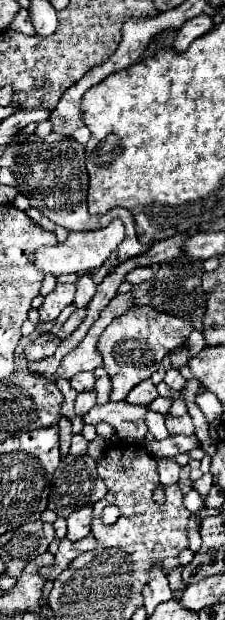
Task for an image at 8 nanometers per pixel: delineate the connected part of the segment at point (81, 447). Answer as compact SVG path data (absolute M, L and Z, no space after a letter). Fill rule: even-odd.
M79 433L79 435L73 435L73 441L71 441L71 449L69 449L69 453L71 455L85 455L87 453L87 439Z

